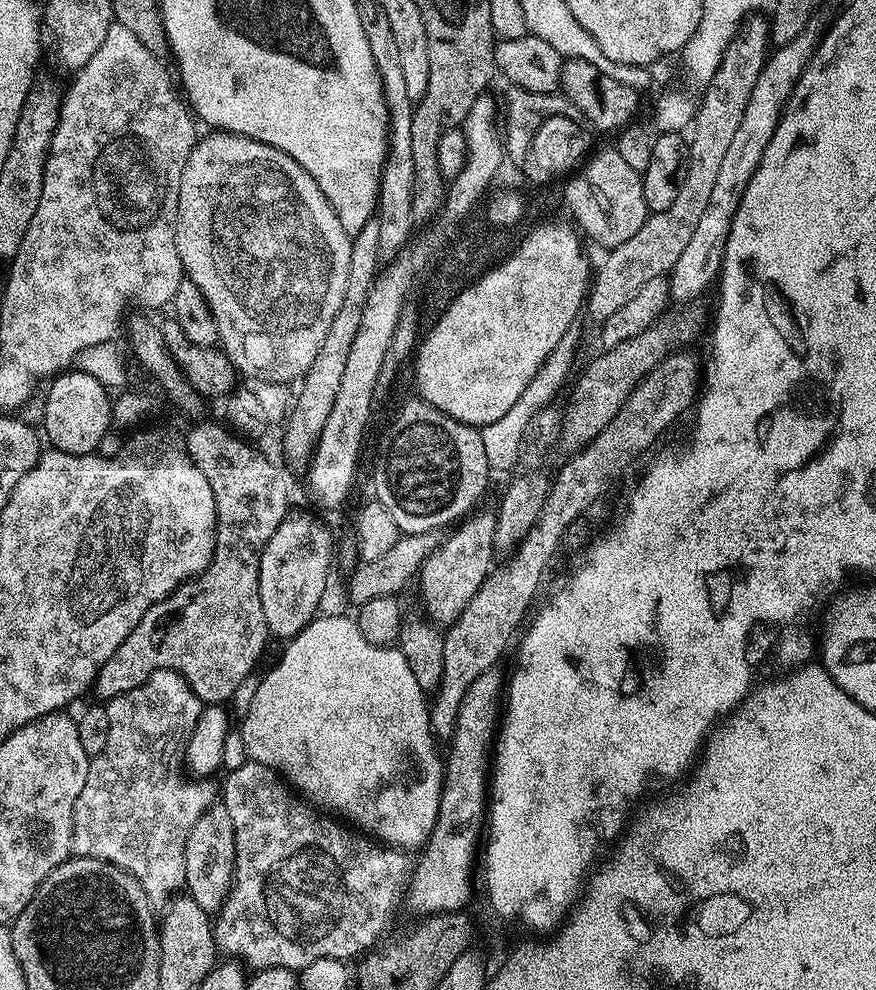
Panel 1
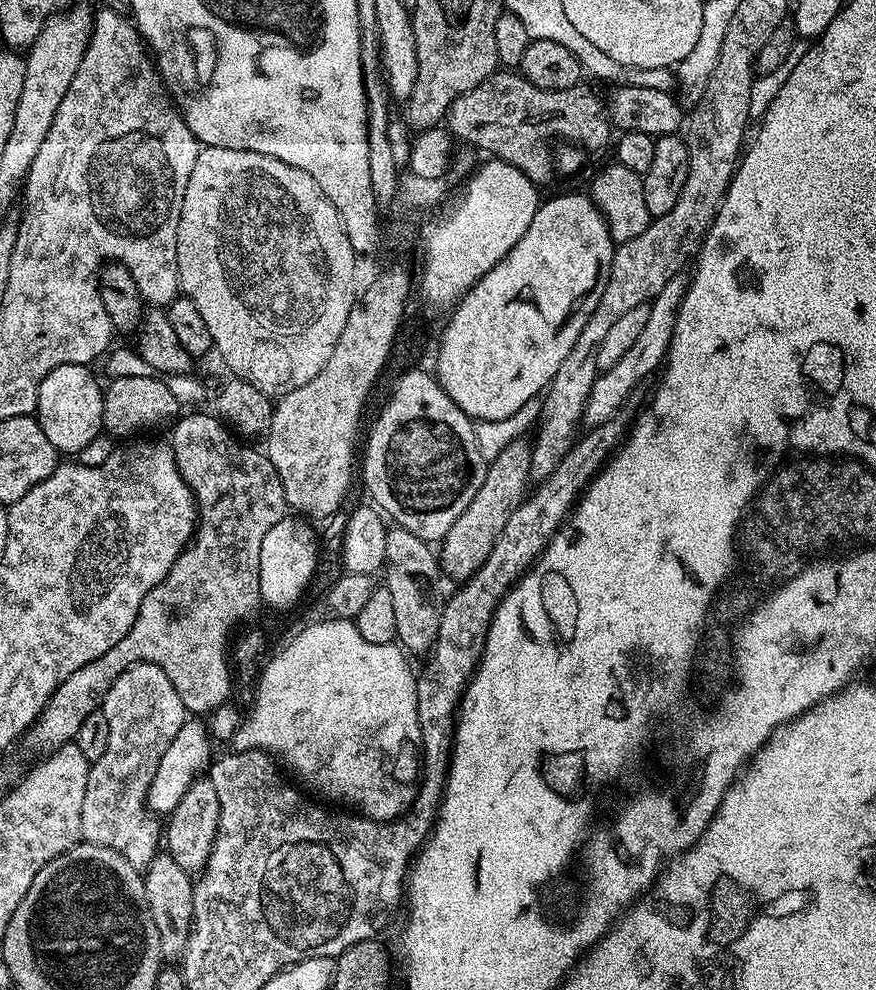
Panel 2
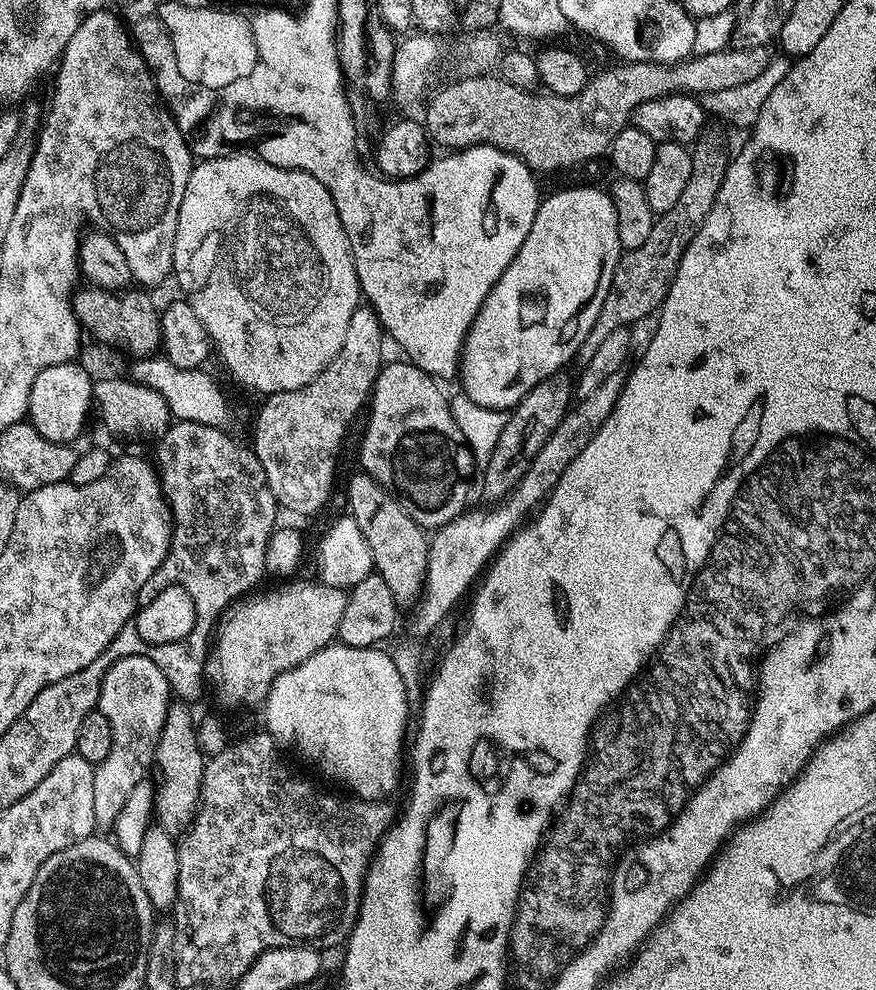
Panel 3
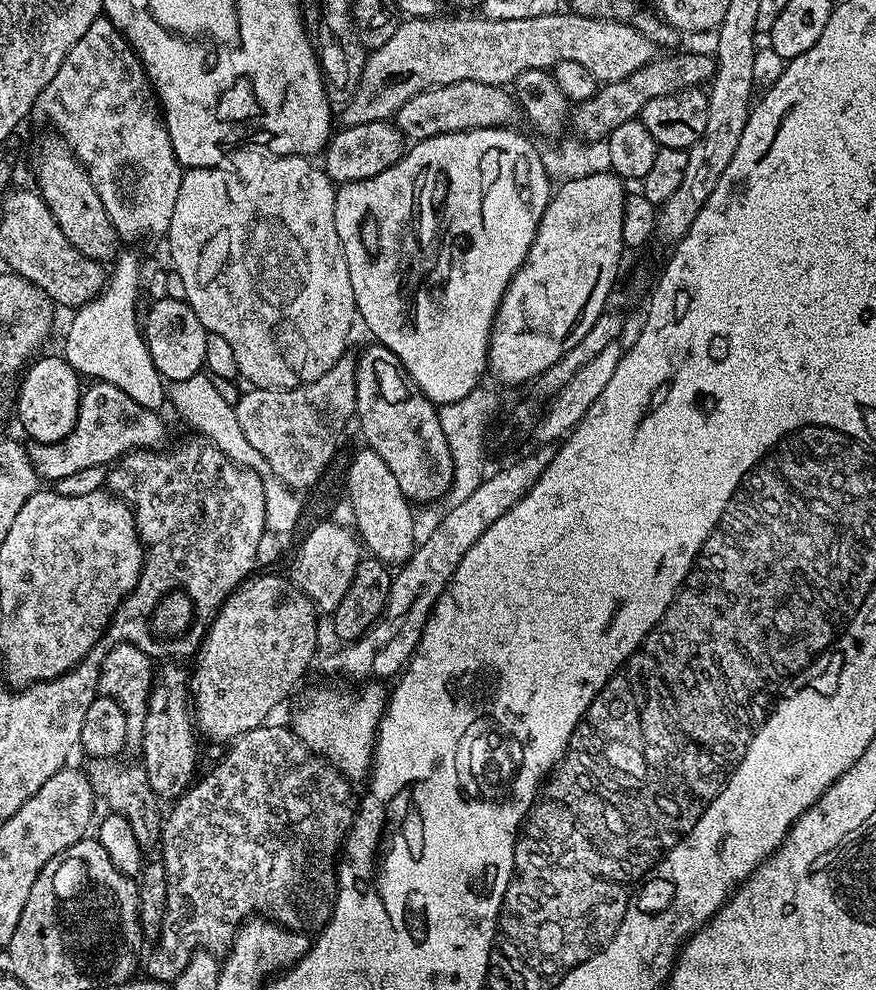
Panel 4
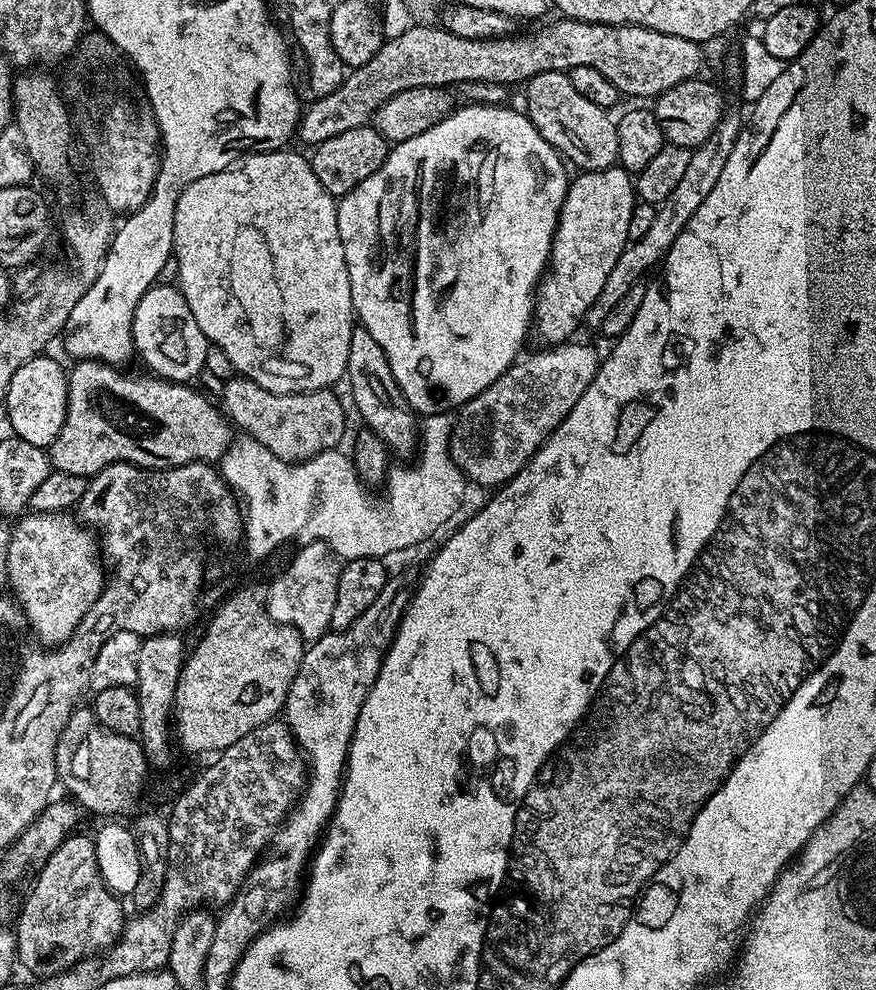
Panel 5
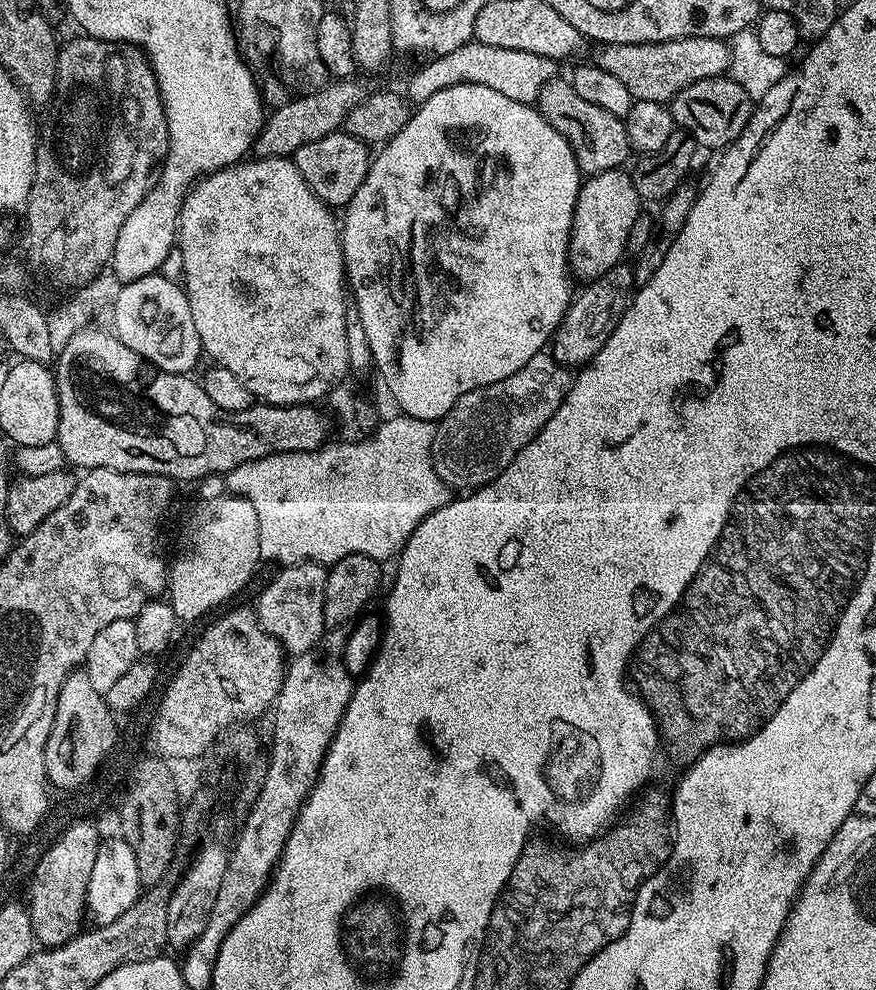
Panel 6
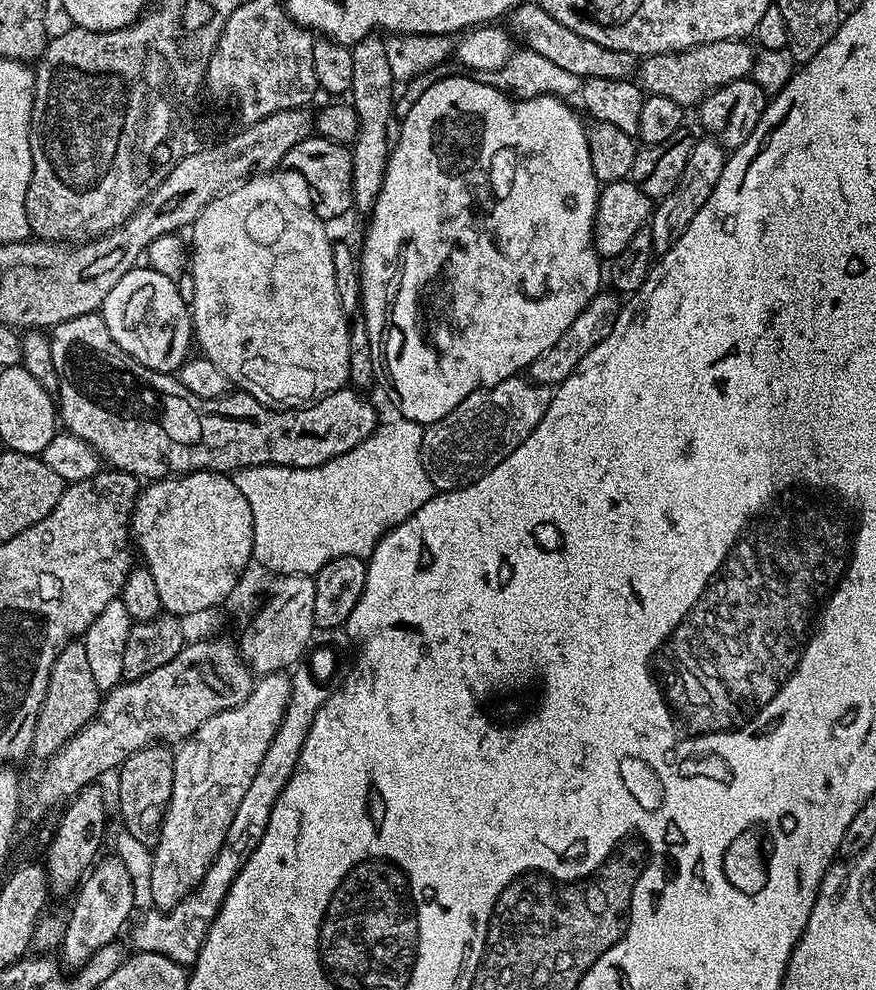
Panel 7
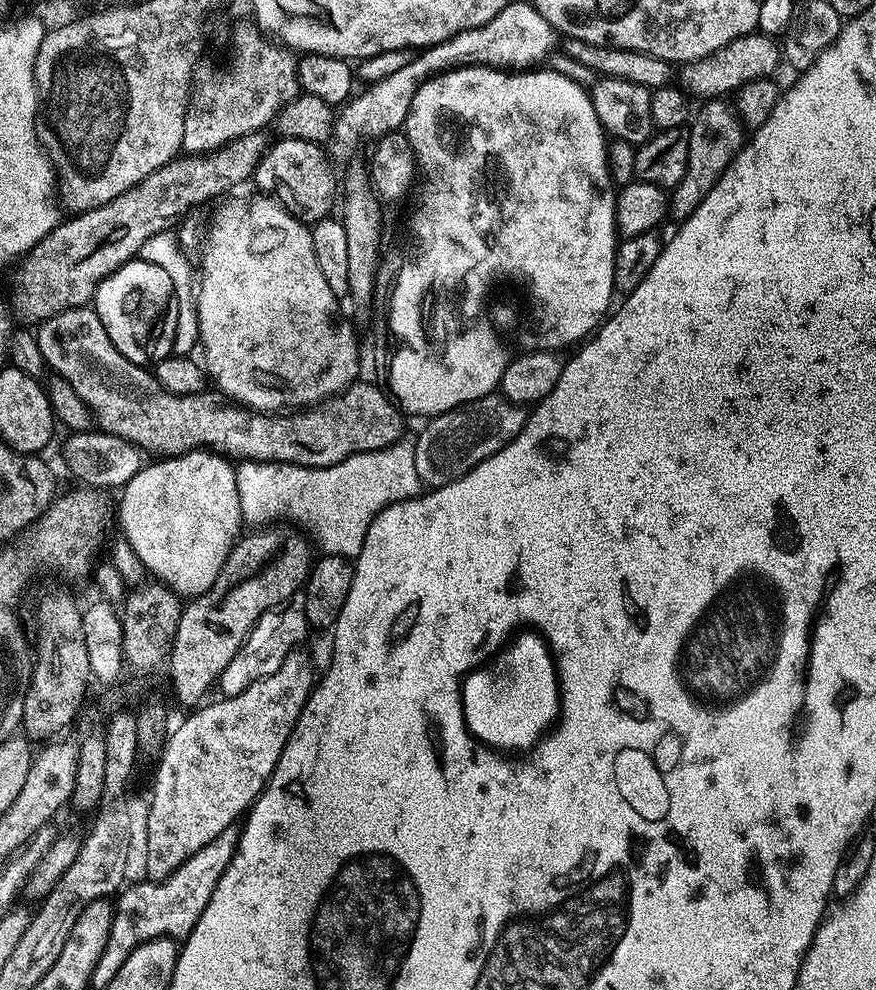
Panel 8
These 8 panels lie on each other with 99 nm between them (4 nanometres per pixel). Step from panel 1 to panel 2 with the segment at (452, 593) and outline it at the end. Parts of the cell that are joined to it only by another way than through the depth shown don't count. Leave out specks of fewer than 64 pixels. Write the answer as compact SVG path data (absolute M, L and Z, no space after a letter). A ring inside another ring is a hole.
M524 438L510 442L501 454L489 461L486 478L477 494L470 500L470 505L458 516L444 539L440 542L438 550L441 571L456 582L469 579L473 573L480 569L482 562L490 554L493 544L506 526L506 521L524 499L531 479L530 458L532 457L531 443Z

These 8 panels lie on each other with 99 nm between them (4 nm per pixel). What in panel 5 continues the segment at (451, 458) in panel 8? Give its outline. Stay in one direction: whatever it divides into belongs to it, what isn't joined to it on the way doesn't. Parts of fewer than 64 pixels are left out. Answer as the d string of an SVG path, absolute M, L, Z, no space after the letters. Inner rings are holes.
M565 342L555 346L548 346L543 349L545 352L532 352L528 357L525 355L523 358L517 359L515 364L511 364L511 366L505 370L502 374L502 378L498 378L498 382L494 382L486 390L482 390L482 394L470 398L465 404L460 405L452 422L452 437L450 438L448 451L452 461L458 465L461 472L464 473L465 477L467 477L471 483L473 480L474 483L481 484L482 487L492 490L499 485L507 484L509 480L513 480L522 470L522 466L526 466L526 462L529 458L543 446L549 434L568 417L570 410L574 406L574 402L578 402L578 398L582 398L582 394L586 394L586 386L590 386L590 382L594 382L594 374L600 369L602 356L601 353L596 353L590 345L576 343L577 342Z

